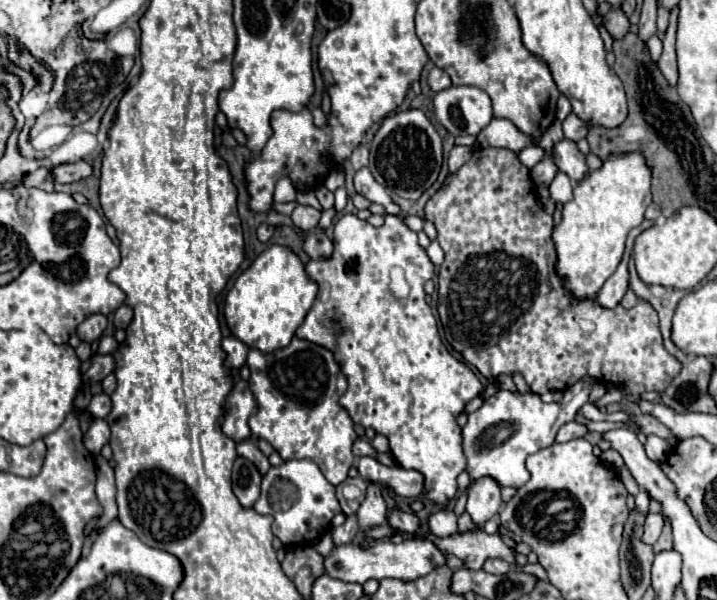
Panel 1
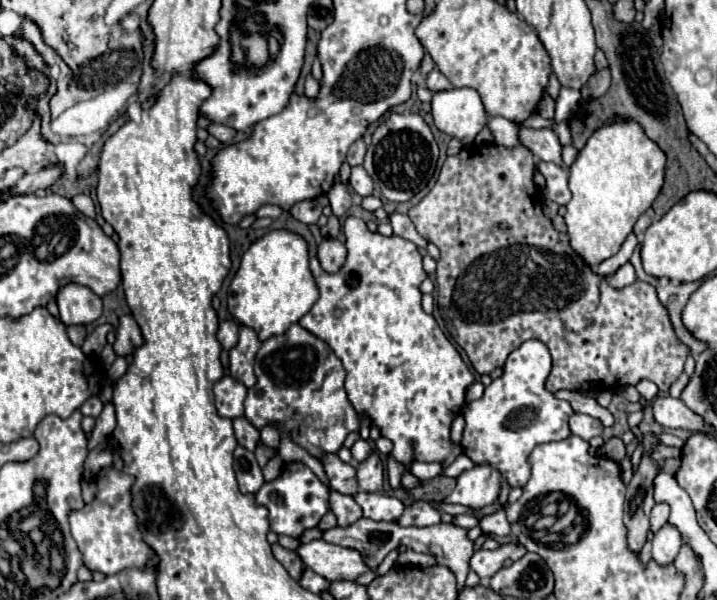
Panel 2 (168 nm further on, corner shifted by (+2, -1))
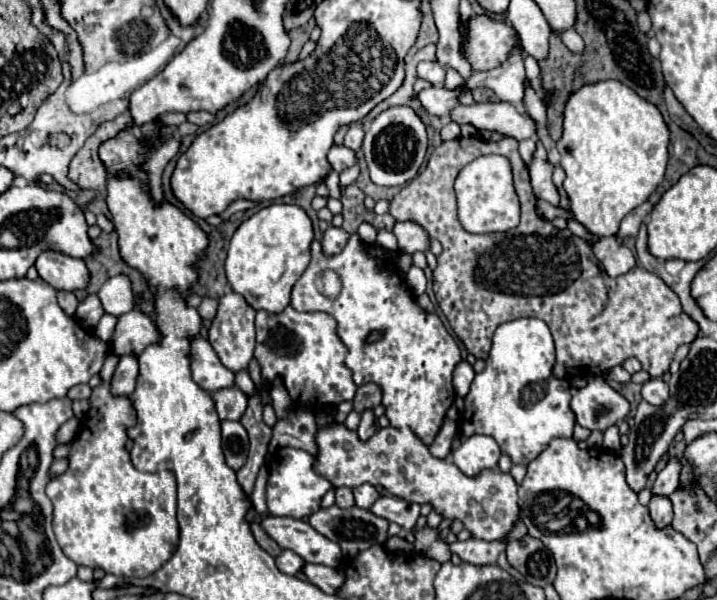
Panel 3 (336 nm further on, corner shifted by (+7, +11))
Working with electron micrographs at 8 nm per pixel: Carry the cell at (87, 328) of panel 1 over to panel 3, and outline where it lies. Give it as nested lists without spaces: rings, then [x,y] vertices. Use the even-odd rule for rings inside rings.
[[[46,250],[34,262],[38,276],[56,290],[82,290],[88,284],[88,268],[82,260]]]

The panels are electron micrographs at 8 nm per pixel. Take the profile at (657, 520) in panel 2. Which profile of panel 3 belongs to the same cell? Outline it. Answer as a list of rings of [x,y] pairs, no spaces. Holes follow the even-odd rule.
[[[670,458],[666,468],[658,472],[656,482],[652,484],[652,492],[670,496],[680,486],[680,470],[682,470],[682,462],[678,458]]]

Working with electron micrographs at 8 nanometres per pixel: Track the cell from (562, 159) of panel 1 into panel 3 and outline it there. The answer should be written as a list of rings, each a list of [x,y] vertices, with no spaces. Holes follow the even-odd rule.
[[[476,102],[472,106],[458,104],[450,112],[450,120],[462,124],[472,124],[478,130],[494,130],[516,140],[536,136],[536,122],[516,112],[508,102]]]

